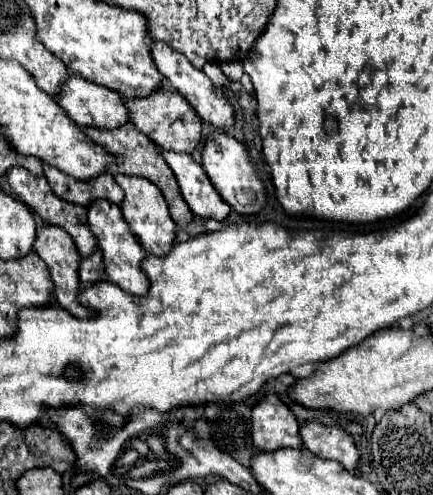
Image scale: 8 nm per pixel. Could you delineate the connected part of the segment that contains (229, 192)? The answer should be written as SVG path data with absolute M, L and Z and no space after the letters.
M215 131L211 135L211 139L207 139L207 143L201 151L201 165L207 173L207 177L211 179L215 191L219 193L219 197L225 203L229 203L239 215L257 213L267 203L263 181L257 177L255 165L249 163L249 155L247 155L245 145L241 141L237 141L235 137L227 135L223 131Z

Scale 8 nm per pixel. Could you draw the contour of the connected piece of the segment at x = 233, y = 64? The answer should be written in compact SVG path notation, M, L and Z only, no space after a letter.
M225 61L225 65L219 65L219 69L223 71L223 75L229 81L239 81L243 77L243 65L241 65L241 61Z

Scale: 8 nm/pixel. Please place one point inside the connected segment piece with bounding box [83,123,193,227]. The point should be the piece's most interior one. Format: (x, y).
(136, 154)

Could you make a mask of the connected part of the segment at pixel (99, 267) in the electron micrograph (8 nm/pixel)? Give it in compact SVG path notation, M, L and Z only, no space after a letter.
M95 249L95 253L91 253L89 257L81 259L81 265L79 265L79 281L81 281L83 285L87 285L87 283L97 283L97 281L107 279L101 259L103 259L103 257L101 257L101 251L99 251L99 249Z

